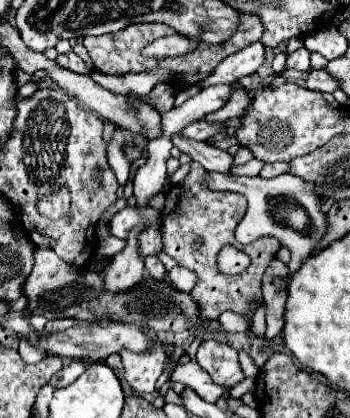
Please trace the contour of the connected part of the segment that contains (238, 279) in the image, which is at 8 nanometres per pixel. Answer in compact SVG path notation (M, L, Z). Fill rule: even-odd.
M193 164L187 178L175 184L165 194L165 208L161 212L161 230L163 230L163 252L169 254L179 266L189 268L197 274L197 284L191 290L193 302L199 306L199 316L205 320L215 320L223 310L237 312L251 320L257 306L263 302L261 294L261 276L269 262L275 258L281 248L277 238L261 238L247 246L237 246L251 258L251 266L237 276L225 276L217 270L217 254L225 244L235 246L233 230L241 216L245 214L247 200L237 192L219 192L203 184L207 170L201 164ZM195 242L201 242L199 248L193 248Z

